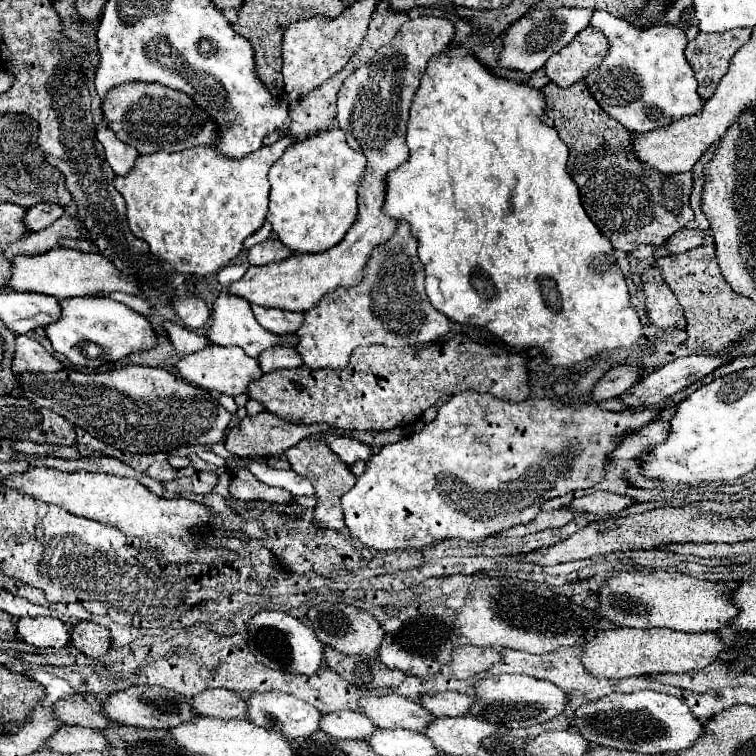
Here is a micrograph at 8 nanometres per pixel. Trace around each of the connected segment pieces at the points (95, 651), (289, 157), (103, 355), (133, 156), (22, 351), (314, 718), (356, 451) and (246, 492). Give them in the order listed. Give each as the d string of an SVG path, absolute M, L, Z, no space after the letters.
M80 620L70 630L70 644L86 656L100 658L110 648L110 632L92 620Z
M332 128L326 132L320 130L318 134L304 138L302 142L294 142L270 168L272 196L266 220L272 224L276 236L294 252L324 252L336 246L358 218L358 186L364 170L366 156L348 146L340 128Z
M86 296L86 298L66 298L62 304L62 318L46 326L48 340L52 348L66 356L72 364L96 370L106 362L118 362L130 354L140 354L158 344L156 330L146 316L134 312L130 306L110 300L108 296Z
M98 128L98 140L104 146L106 160L108 160L110 168L114 170L114 174L116 176L130 174L130 170L134 168L134 162L138 160L140 154L132 146L120 142L116 138L116 134L112 134L110 128Z
M16 336L16 356L14 356L12 370L16 374L24 374L24 372L46 374L46 372L64 370L64 364L56 360L50 352L46 352L34 338Z
M278 690L250 692L244 702L248 706L246 718L250 722L270 730L278 730L286 738L314 734L322 718L322 714L308 702Z
M326 434L326 440L332 446L330 450L334 454L338 454L342 458L342 462L346 462L348 466L352 466L358 460L370 460L372 458L372 448L358 442L358 440L340 438L340 436L332 436L332 434Z
M236 470L234 480L230 484L230 496L238 498L238 500L266 500L266 502L292 502L292 494L282 490L282 488L274 488L274 486L266 486L260 480L254 478L252 472L248 470Z

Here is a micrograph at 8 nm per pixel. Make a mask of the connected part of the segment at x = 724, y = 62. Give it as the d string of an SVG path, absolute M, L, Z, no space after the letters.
M748 28L728 30L722 34L700 32L686 48L686 60L692 66L698 80L698 94L706 100L714 94L720 78L728 70L728 62L734 52L750 38Z

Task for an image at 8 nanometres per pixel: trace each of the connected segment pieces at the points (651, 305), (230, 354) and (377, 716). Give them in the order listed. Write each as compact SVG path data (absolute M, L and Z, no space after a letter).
M650 264L650 268L642 272L642 288L646 298L646 312L652 324L656 324L658 328L686 326L682 308L676 302L676 296L672 294L668 284L662 280L658 266Z
M212 344L206 350L200 350L200 352L194 352L186 358L182 358L176 366L178 366L178 372L184 380L188 380L200 388L216 390L216 392L222 392L228 396L238 396L238 394L246 392L246 388L252 380L262 378L262 368L260 368L258 360L246 356L238 346Z
M398 694L366 696L358 700L358 706L378 728L404 728L422 732L430 720L434 720L434 716L418 702Z

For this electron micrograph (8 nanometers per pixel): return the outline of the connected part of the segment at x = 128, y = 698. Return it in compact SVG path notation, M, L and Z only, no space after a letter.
M128 686L124 690L112 692L108 700L102 702L102 712L112 722L136 728L170 728L188 722L194 716L186 696L166 690L162 686Z

